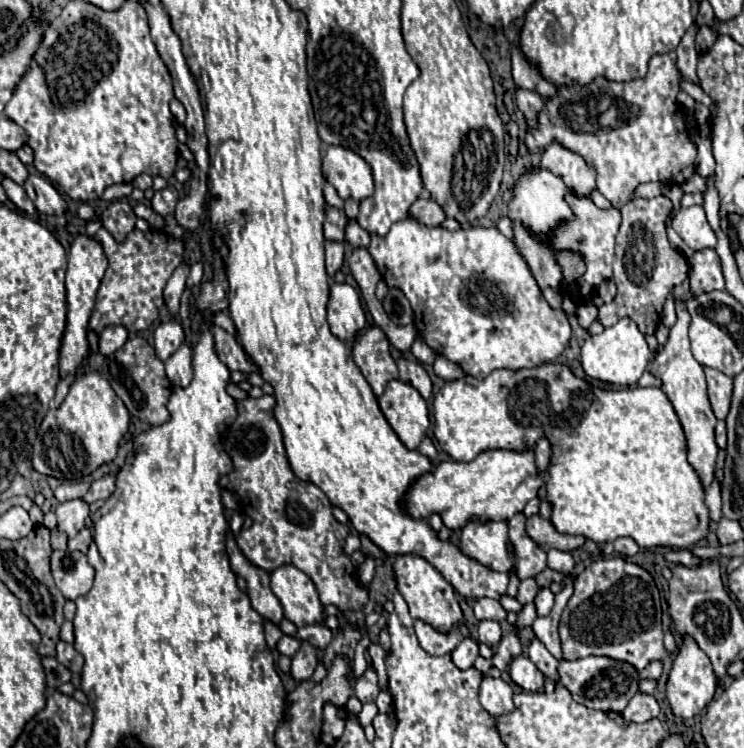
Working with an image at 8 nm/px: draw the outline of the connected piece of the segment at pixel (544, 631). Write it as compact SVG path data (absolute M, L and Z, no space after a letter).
M567 577L561 585L563 585L563 591L555 597L555 605L553 605L551 613L549 613L547 617L535 619L535 623L533 623L533 631L535 631L537 639L539 639L549 651L561 651L557 625L559 625L561 611L563 611L563 607L567 605L567 599L569 599L571 593L573 593L573 577Z

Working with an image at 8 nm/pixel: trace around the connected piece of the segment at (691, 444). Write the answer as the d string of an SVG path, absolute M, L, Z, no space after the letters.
M677 303L677 323L671 327L667 345L653 359L651 373L663 381L663 391L669 397L669 401L683 425L683 433L685 433L685 441L687 441L687 459L689 459L691 467L695 469L695 473L699 475L701 485L707 489L713 481L713 471L715 471L715 461L717 461L717 451L719 451L719 447L715 443L715 435L713 435L717 419L711 411L709 399L707 399L703 367L693 359L691 349L689 349L689 337L687 337L689 323L691 323L691 317L687 315L687 309L683 307L683 303Z

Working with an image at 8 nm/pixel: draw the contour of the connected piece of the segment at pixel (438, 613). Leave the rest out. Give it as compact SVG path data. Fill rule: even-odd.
M411 553L397 555L393 559L393 577L397 583L397 591L403 595L405 603L409 605L413 619L421 619L439 631L451 631L451 629L459 627L463 613L461 613L459 601L455 597L453 585L447 583L443 579L443 575L431 563L427 563L419 555L411 555Z

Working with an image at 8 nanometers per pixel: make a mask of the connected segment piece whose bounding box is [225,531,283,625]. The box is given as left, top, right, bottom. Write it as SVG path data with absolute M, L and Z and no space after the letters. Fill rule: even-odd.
M227 531L225 545L227 545L229 561L231 561L231 571L247 581L247 593L249 593L249 599L251 599L251 605L255 607L255 611L259 611L259 615L263 619L269 619L279 625L283 619L283 609L279 607L279 599L275 599L275 595L269 587L269 579L271 579L269 571L255 567L247 561L247 557L237 547L237 541L231 531Z

